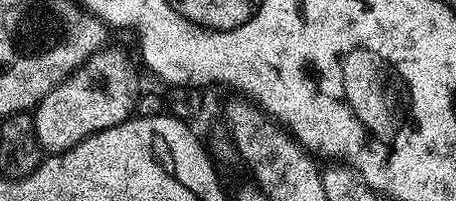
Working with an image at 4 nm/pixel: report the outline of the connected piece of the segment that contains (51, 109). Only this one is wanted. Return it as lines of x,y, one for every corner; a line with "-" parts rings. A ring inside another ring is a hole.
105,51
80,66
35,107
36,135
45,155
66,152
82,140
106,128
114,128
114,124
122,124
133,117
142,87
131,64
122,55
110,51

